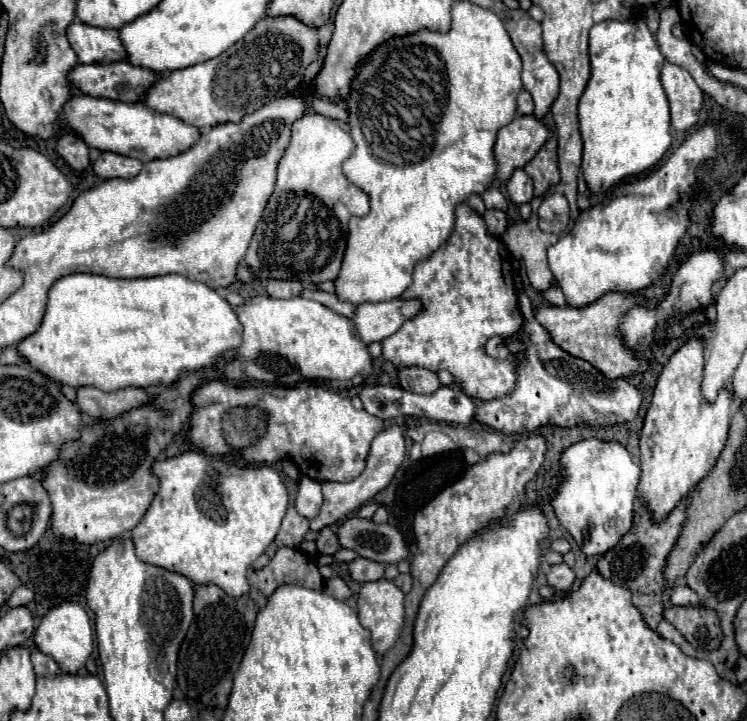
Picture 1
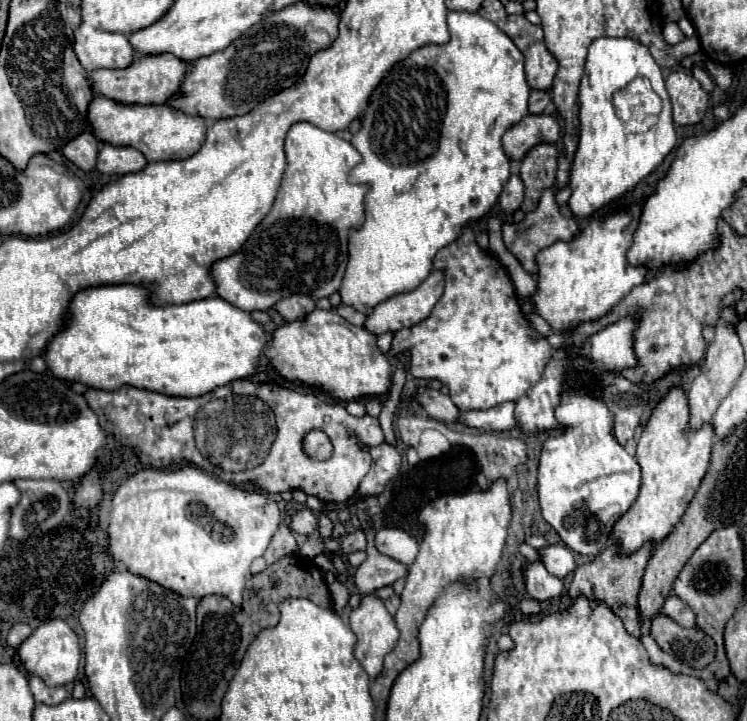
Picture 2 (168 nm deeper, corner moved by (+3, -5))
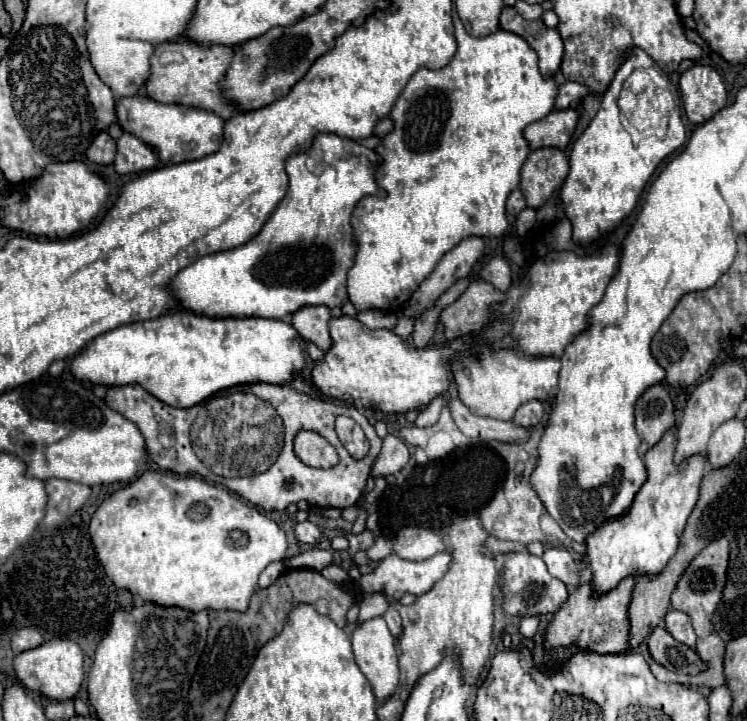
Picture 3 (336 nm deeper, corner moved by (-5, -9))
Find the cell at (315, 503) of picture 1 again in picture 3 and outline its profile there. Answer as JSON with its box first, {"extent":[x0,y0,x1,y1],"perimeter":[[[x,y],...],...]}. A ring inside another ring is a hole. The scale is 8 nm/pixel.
{"extent":[295,520,321,546],"perimeter":[[[305,520],[305,522],[299,522],[299,524],[295,526],[295,536],[297,536],[297,540],[299,540],[301,544],[313,546],[313,544],[317,544],[317,540],[321,538],[321,530],[319,530],[319,526],[317,526],[315,522]]]}

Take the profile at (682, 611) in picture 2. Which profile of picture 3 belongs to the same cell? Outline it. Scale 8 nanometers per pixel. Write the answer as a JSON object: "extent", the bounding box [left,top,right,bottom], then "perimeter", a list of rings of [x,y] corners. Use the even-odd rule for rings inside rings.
{"extent":[665,610,695,648],"perimeter":[[[669,610],[665,616],[665,630],[681,644],[695,648],[695,630],[691,626],[691,620],[685,612]]]}

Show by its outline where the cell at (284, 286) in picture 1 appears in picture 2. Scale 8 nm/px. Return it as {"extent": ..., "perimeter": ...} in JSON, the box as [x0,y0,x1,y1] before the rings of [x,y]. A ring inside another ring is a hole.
{"extent":[273,294,315,322],"perimeter":[[[293,294],[293,296],[287,296],[285,300],[279,300],[273,308],[281,314],[283,320],[291,322],[309,314],[315,308],[315,300],[305,294]]]}

